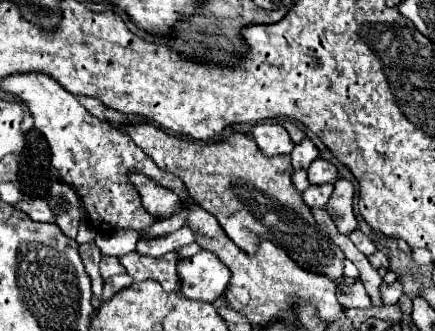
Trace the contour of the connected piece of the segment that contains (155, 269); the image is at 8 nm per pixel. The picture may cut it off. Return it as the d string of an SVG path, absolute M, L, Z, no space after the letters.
M132 251L128 255L122 255L120 263L126 267L128 275L134 281L154 279L168 293L180 291L180 279L176 277L176 263L178 263L176 253L166 253L160 259L154 259L154 257L144 257L144 255L138 255L136 251Z

